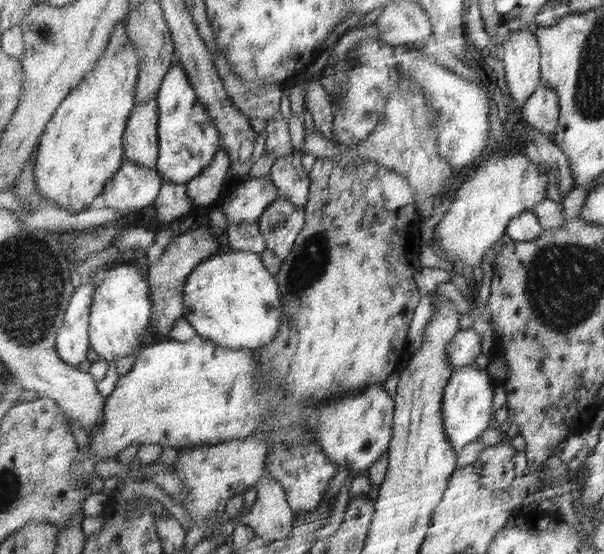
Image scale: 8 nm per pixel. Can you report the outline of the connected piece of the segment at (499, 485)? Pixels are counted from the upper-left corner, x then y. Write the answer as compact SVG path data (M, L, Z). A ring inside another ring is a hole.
M502 444L494 445L492 447L487 447L482 451L480 459L473 465L479 474L483 477L481 479L482 485L487 488L487 490L507 490L514 478L517 477L516 464L513 462L514 458L517 456L518 450L512 446L512 444Z

